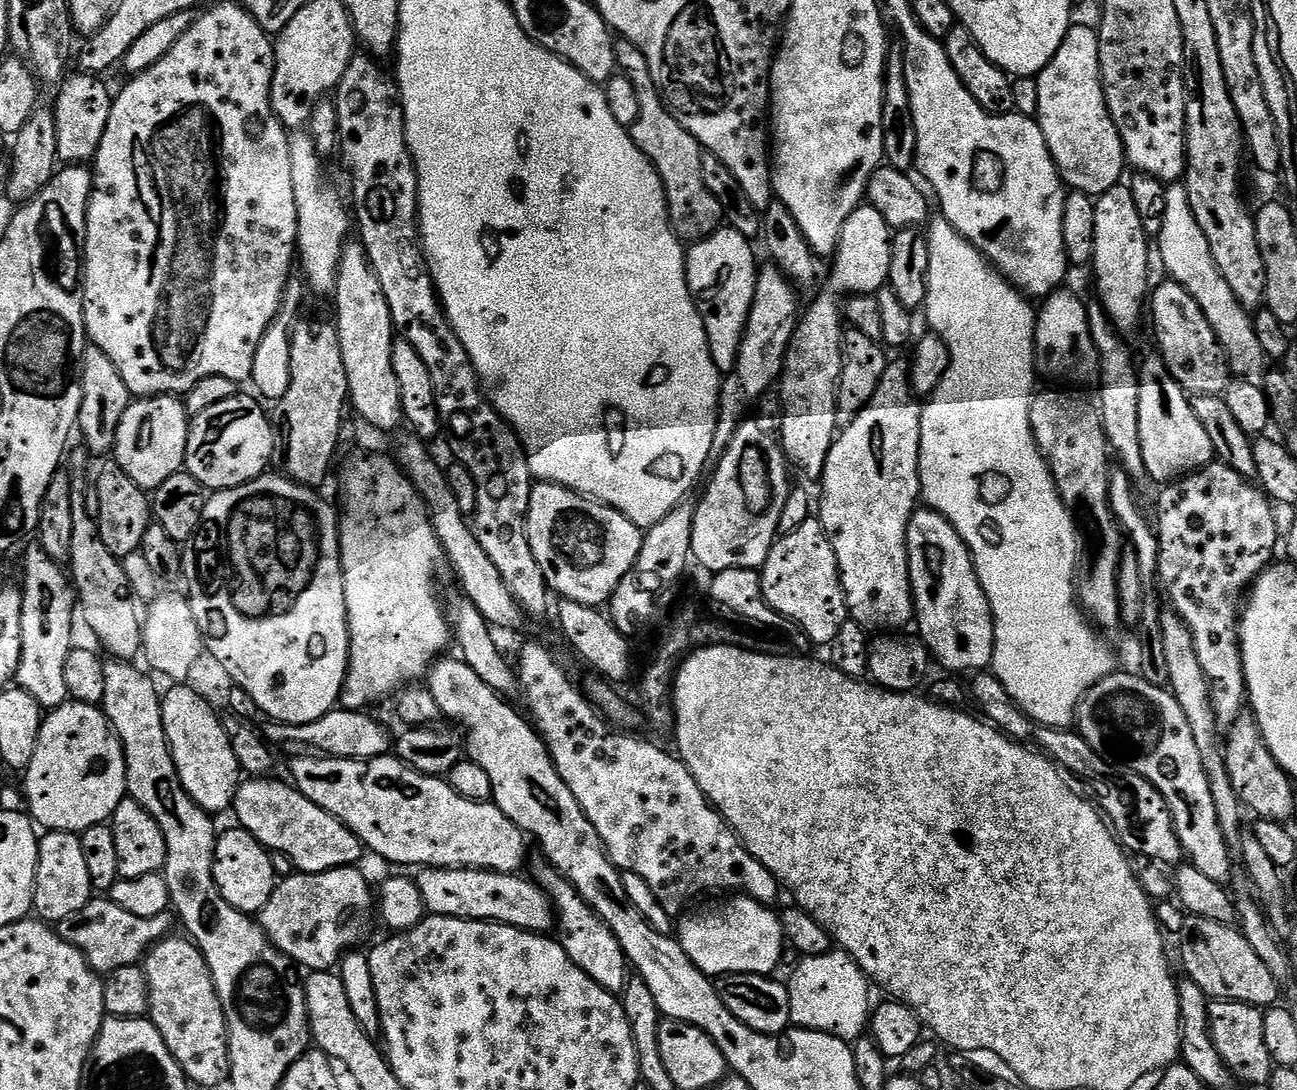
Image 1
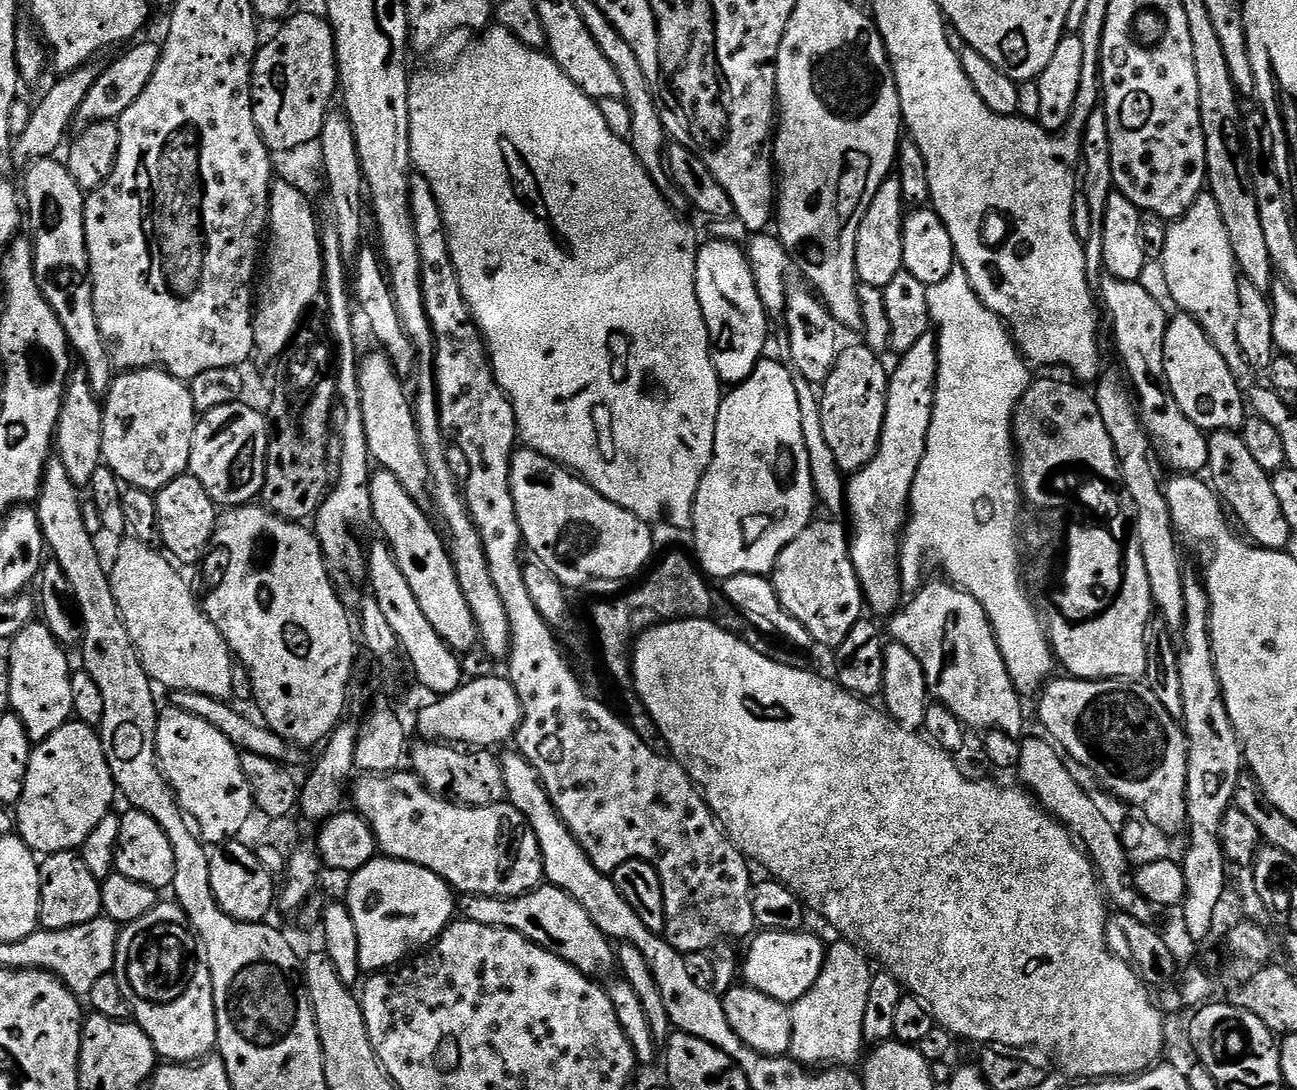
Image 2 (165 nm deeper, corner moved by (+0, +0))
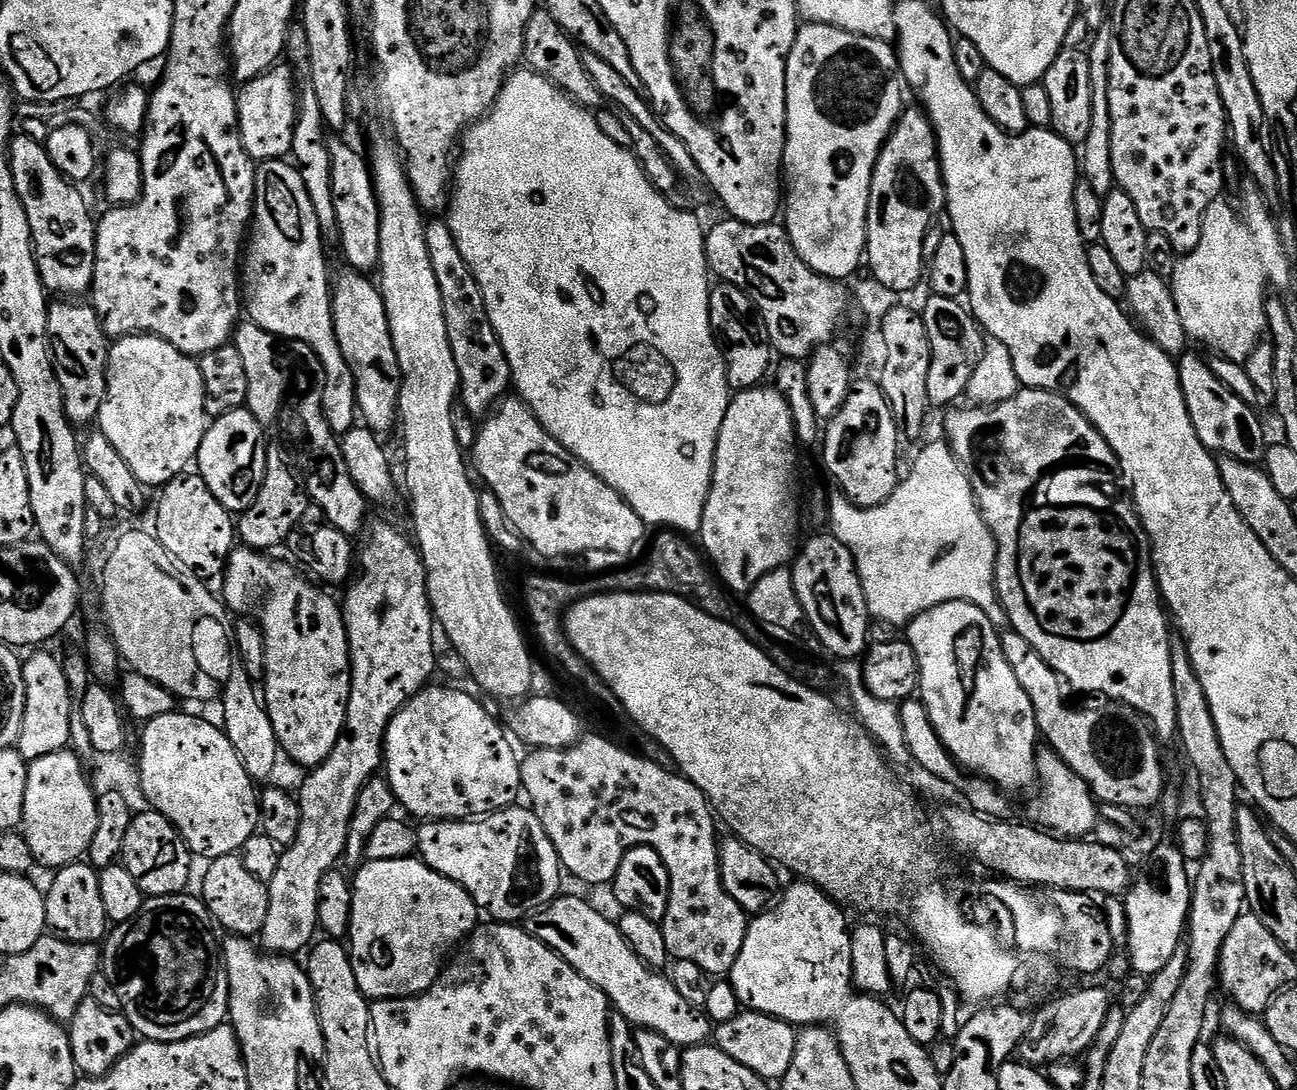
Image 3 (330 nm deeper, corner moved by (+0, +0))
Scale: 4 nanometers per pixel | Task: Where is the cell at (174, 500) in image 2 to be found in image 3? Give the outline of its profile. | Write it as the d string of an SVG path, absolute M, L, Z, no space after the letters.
M192 470L175 476L169 484L163 485L161 492L164 493L161 494L160 505L156 508L156 528L154 527L156 539L162 542L162 546L166 546L168 553L188 572L194 573L205 582L212 582L215 576L217 579L223 573L228 557L238 544L238 524L233 513L226 511L222 502L218 502L214 494L210 494L210 486L206 486L204 479Z

